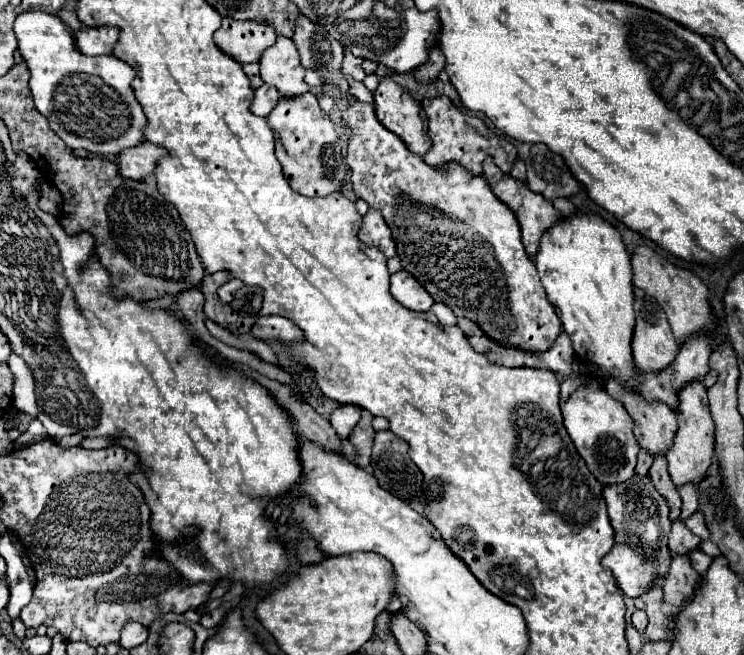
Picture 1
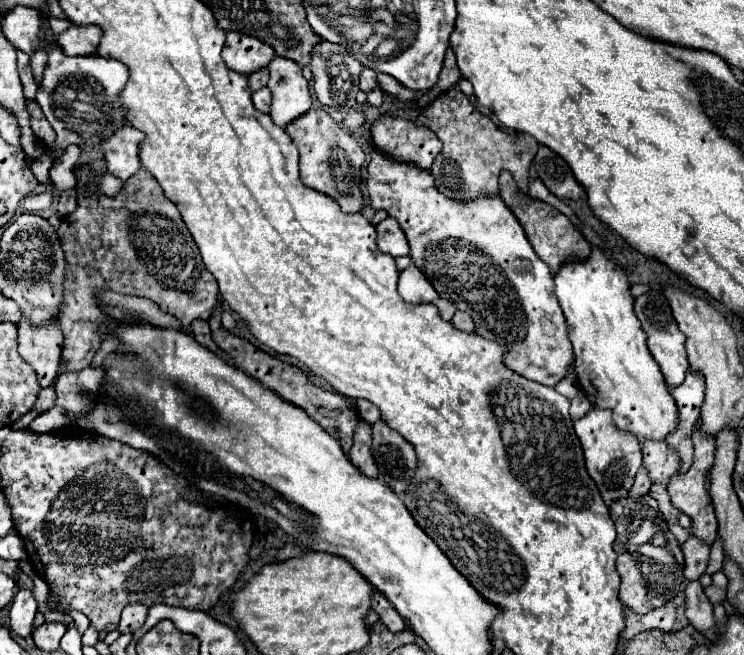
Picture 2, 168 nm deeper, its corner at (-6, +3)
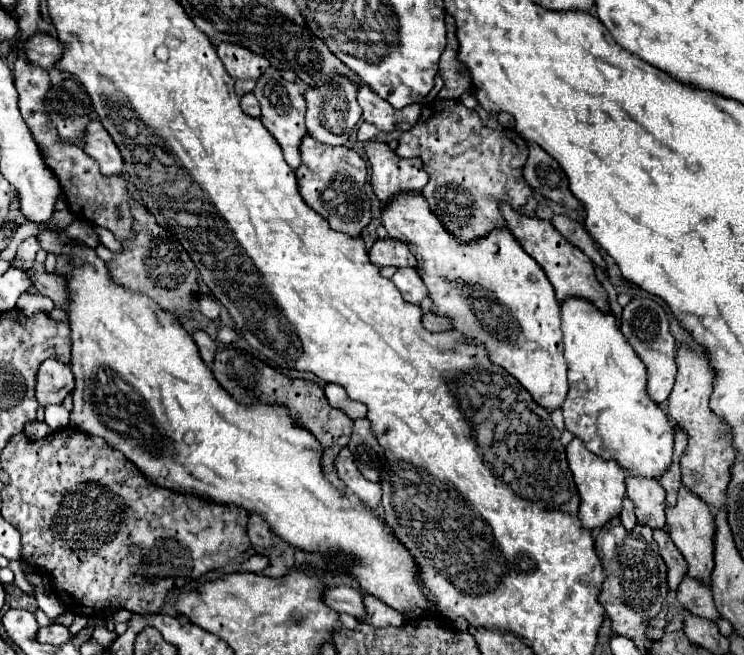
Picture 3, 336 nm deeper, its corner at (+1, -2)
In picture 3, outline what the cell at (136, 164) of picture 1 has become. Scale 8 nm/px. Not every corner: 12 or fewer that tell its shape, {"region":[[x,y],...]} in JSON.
{"region":[[99,120],[79,146],[99,162],[101,174],[123,170],[123,158]]}

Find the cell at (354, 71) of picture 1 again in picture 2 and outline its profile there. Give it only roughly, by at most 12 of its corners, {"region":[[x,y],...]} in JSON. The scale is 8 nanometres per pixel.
{"region":[[364,67],[360,73],[360,89],[378,87],[376,73]]}

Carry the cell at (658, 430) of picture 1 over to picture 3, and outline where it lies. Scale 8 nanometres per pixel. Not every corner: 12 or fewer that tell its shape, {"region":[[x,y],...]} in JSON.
{"region":[[627,476],[637,522],[665,528],[665,490],[657,480]]}

